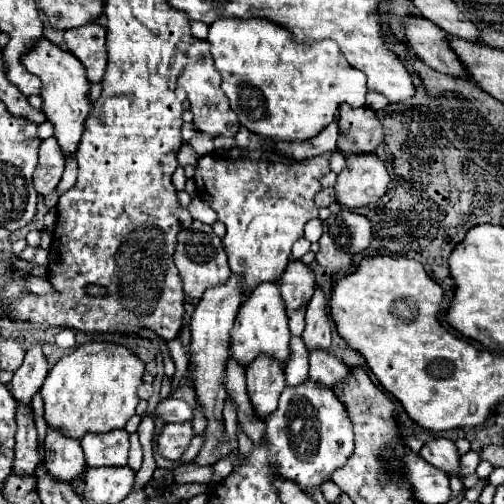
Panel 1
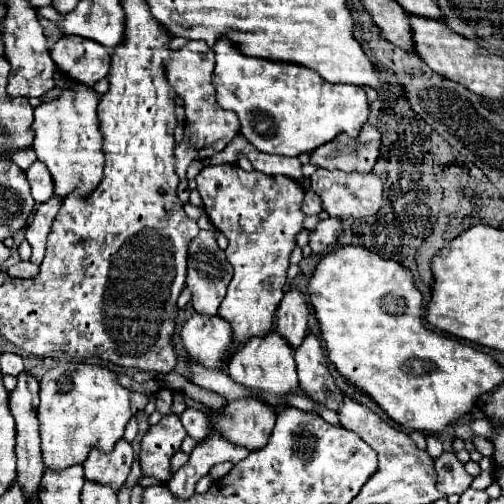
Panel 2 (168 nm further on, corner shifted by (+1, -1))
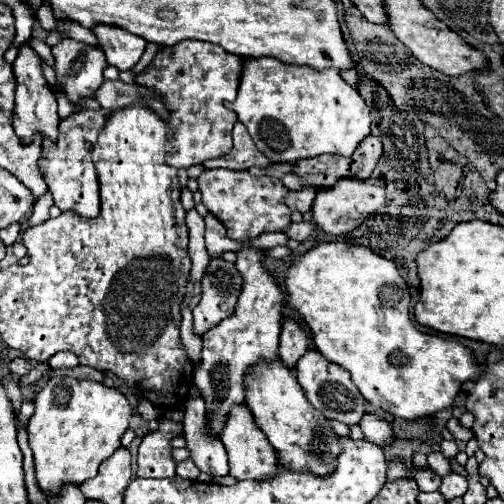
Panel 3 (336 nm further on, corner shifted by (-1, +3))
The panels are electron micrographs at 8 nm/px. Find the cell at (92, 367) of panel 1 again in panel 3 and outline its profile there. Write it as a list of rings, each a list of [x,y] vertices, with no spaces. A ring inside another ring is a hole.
[[[50,378],[34,400],[36,412],[28,424],[28,442],[34,452],[36,480],[46,496],[58,496],[64,484],[82,484],[96,476],[102,460],[120,448],[132,406],[126,396],[100,382]]]

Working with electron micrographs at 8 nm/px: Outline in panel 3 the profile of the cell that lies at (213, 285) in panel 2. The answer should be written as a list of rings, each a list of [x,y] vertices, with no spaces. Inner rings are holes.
[[[212,258],[202,278],[202,300],[194,308],[194,334],[202,336],[232,316],[240,290],[242,276],[234,264],[224,258]]]

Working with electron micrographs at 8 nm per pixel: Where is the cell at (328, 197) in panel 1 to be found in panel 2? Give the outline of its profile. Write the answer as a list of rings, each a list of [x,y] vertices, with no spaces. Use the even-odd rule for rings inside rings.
[[[306,190],[306,198],[302,202],[304,214],[320,214],[322,212],[322,198],[314,190]]]

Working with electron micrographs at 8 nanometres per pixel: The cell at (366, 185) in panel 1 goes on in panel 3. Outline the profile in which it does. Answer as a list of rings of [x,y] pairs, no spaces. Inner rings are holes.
[[[338,180],[336,188],[330,188],[330,192],[316,192],[316,200],[312,204],[312,222],[326,234],[344,236],[360,226],[370,214],[374,214],[384,200],[384,188],[372,184],[372,180]]]

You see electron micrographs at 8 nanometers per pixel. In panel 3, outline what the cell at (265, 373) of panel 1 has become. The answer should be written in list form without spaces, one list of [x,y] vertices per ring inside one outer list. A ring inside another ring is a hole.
[[[246,406],[232,408],[228,416],[228,424],[222,432],[222,444],[226,446],[228,458],[230,458],[230,476],[236,480],[268,480],[276,476],[276,452],[272,452],[272,444],[268,444],[268,438],[260,428],[256,428],[256,422],[252,416],[248,416]]]

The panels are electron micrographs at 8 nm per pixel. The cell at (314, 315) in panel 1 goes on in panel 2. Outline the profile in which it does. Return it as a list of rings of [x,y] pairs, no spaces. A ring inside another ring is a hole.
[[[310,332],[304,342],[294,350],[294,360],[298,368],[300,386],[310,392],[310,396],[330,410],[338,412],[338,400],[342,400],[342,392],[336,386],[334,378],[328,370],[328,360],[320,340]]]

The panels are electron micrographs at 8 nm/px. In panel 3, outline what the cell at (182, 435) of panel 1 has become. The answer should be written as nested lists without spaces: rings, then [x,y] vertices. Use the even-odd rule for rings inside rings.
[[[160,420],[160,430],[142,438],[138,448],[138,470],[142,478],[168,478],[176,474],[176,462],[172,460],[170,440],[180,436],[182,424],[172,420]]]

